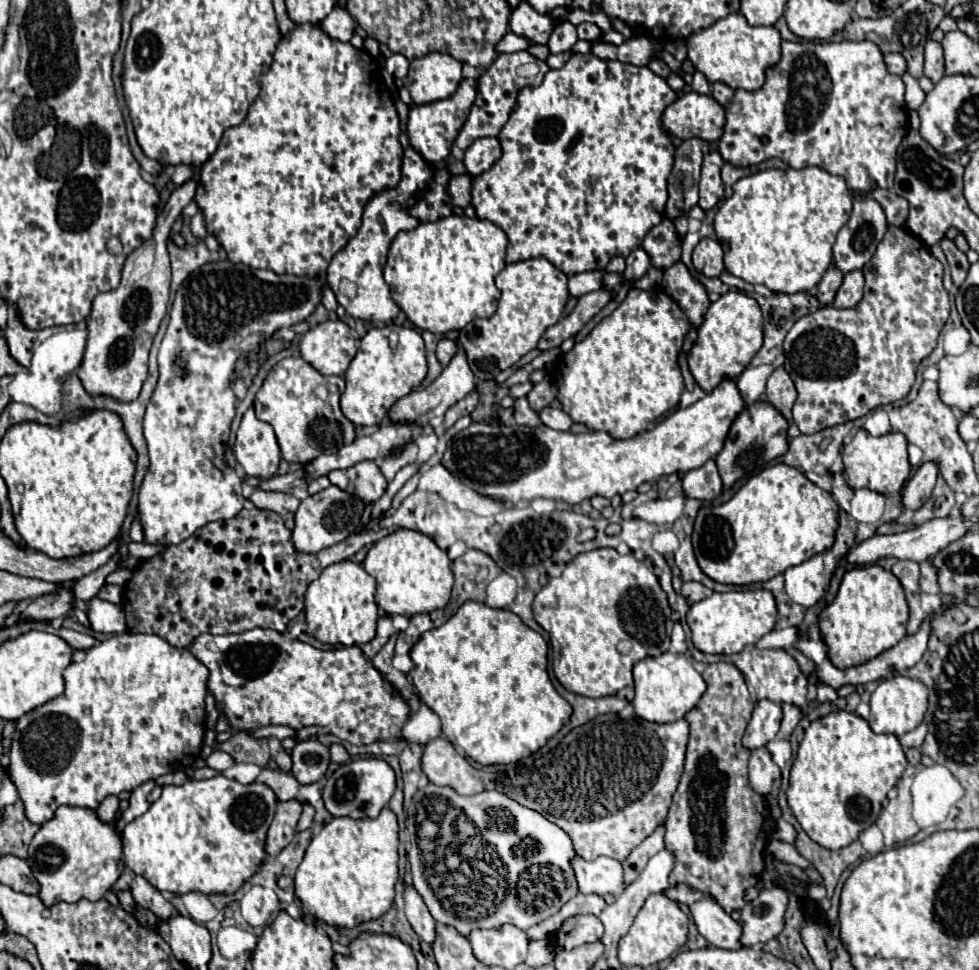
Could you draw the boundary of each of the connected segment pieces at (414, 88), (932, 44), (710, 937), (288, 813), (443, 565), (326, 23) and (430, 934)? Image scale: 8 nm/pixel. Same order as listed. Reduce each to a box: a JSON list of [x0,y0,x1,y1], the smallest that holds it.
[[405,53,461,105],[925,39,945,83],[663,885,743,949],[265,799,301,857],[363,529,453,617],[321,5,355,41],[405,885,437,945]]

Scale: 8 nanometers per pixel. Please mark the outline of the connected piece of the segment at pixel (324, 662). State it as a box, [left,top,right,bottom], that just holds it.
[191,627,409,745]

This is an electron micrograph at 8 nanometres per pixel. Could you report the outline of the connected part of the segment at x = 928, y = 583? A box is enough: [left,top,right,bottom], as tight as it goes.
[919,557,941,595]

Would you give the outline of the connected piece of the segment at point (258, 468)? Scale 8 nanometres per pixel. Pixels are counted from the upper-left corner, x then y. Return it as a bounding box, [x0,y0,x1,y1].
[233,407,281,479]

